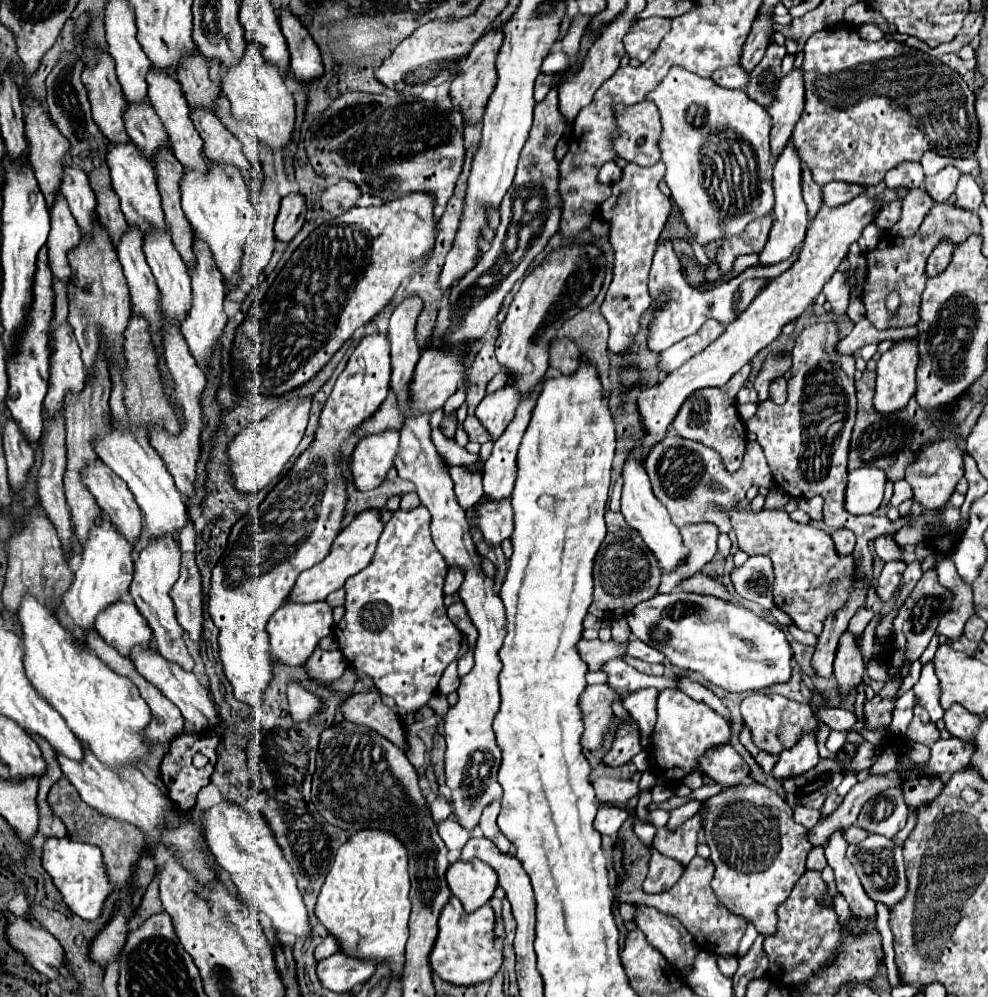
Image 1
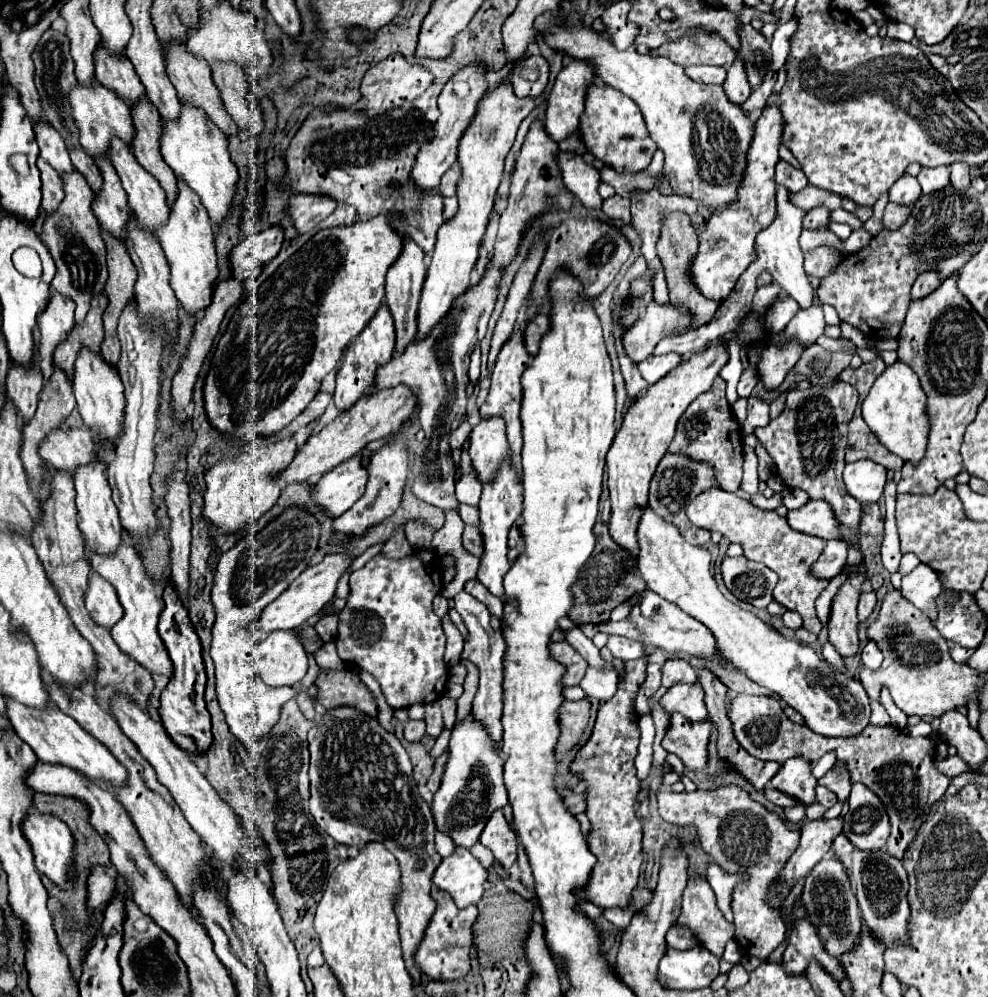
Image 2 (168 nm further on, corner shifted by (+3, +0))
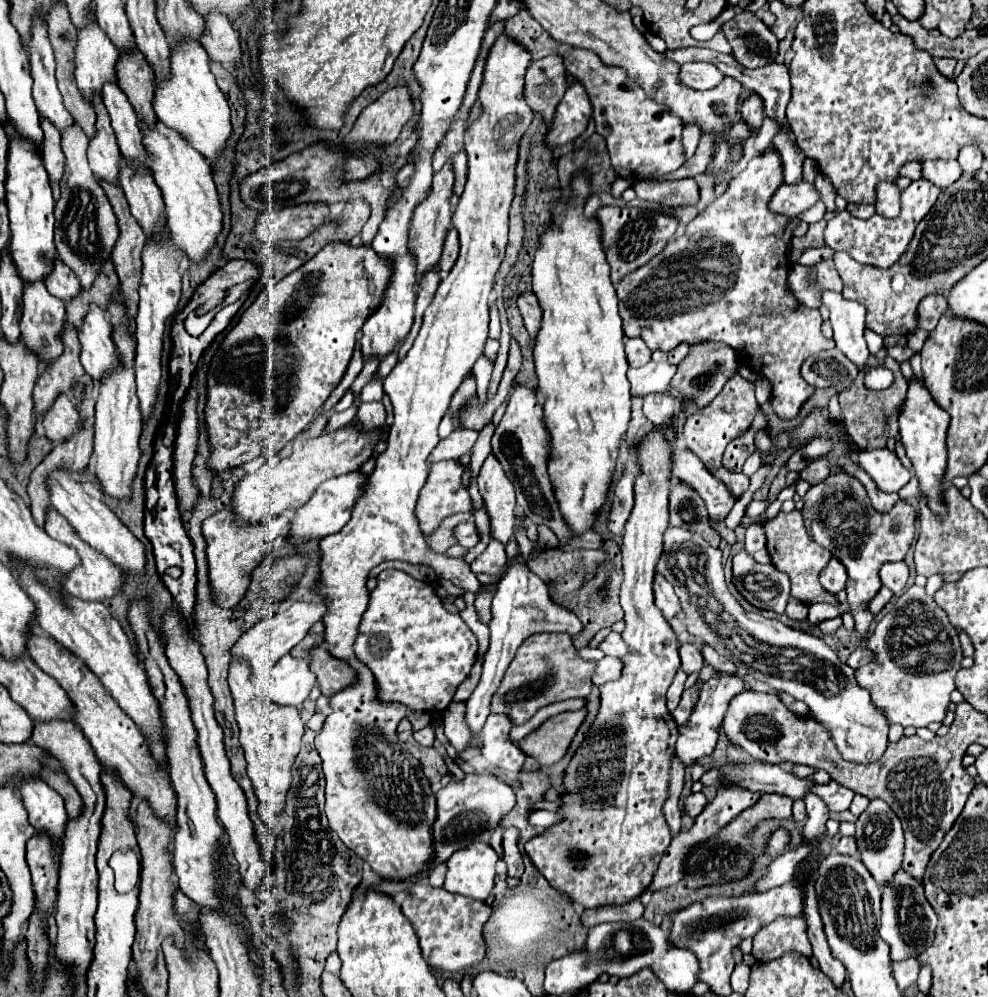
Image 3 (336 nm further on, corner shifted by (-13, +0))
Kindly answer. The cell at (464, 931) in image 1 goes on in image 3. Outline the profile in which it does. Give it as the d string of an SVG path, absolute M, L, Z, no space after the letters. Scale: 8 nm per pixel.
M424 879L410 887L404 901L400 903L400 909L412 923L420 939L422 955L430 967L440 967L448 973L470 971L484 959L486 945L482 939L482 927L492 913L492 907L488 903L448 893L442 887L434 889Z

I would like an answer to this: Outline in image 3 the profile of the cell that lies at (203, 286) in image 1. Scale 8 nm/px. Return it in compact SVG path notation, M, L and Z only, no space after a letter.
M138 121L140 131L144 135L142 143L150 155L150 169L154 173L154 181L162 191L166 205L166 219L172 231L174 243L184 251L192 261L204 261L206 253L214 247L214 241L222 229L222 211L216 193L216 185L212 181L212 169L208 161L176 129L168 129L156 121L148 125L146 121Z

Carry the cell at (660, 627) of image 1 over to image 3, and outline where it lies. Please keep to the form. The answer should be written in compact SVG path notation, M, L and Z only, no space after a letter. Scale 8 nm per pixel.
M656 573L654 577L654 597L656 597L656 607L664 613L666 621L674 619L676 613L680 611L680 601L672 589L672 585L660 577L660 573Z

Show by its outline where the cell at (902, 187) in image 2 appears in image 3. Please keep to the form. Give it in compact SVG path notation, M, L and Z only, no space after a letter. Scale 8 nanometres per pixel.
M928 179L912 181L902 193L900 193L900 215L892 219L880 215L872 215L869 219L856 219L848 211L836 211L836 215L828 221L824 231L824 243L834 251L846 251L862 265L872 265L878 269L892 267L900 255L906 251L916 225L926 217L928 209L936 203L940 195L940 189L932 185Z

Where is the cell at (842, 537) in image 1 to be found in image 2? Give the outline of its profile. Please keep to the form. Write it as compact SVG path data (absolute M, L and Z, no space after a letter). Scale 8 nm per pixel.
M842 539L826 541L824 553L812 565L812 575L822 579L832 579L834 575L838 575L846 563L846 549L848 549L848 543Z

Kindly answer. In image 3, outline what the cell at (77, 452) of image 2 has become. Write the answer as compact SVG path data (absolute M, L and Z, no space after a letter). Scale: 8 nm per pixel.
M66 393L60 395L62 397L56 397L52 409L48 409L48 413L44 413L42 417L42 425L50 441L66 441L80 429L80 415L76 411L76 405Z

